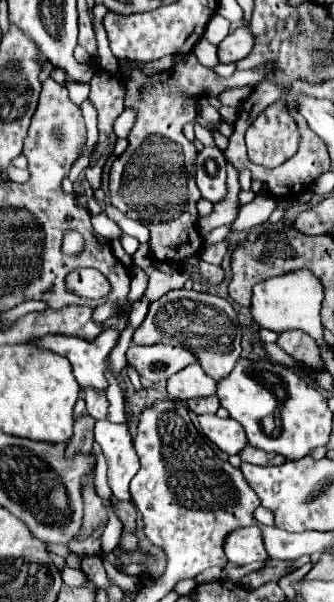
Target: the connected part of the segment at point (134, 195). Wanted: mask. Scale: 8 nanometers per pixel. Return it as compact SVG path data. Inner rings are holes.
M193 52L187 54L185 60L175 64L173 68L153 72L151 76L147 76L141 68L133 66L133 64L135 64L133 60L119 60L119 68L125 68L125 72L127 72L123 76L125 108L131 108L135 112L135 126L129 132L127 150L111 166L109 196L111 196L111 204L115 208L119 208L129 218L143 222L149 228L149 232L151 232L151 238L149 238L151 256L159 262L165 262L165 260L173 262L177 252L171 252L171 250L177 250L177 248L189 244L189 234L191 234L191 230L195 230L195 224L197 224L195 204L201 198L201 192L195 184L195 156L197 156L197 152L195 152L195 146L187 138L183 138L183 126L197 116L197 104L199 104L201 96L211 98L211 96L219 96L227 88L237 88L237 86L247 86L247 84L257 86L269 74L269 68L263 66L259 70L245 70L245 72L237 70L233 76L223 78L223 76L215 74L213 70L203 68Z

